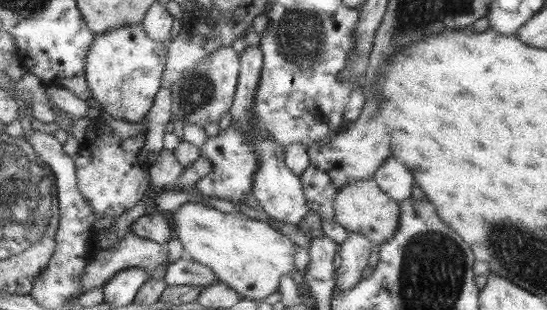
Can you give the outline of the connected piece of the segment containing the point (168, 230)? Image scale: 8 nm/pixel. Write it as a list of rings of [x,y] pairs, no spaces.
[[[150,210],[138,217],[127,231],[134,231],[136,236],[142,236],[148,240],[154,240],[163,246],[176,237],[174,223],[168,213]]]

